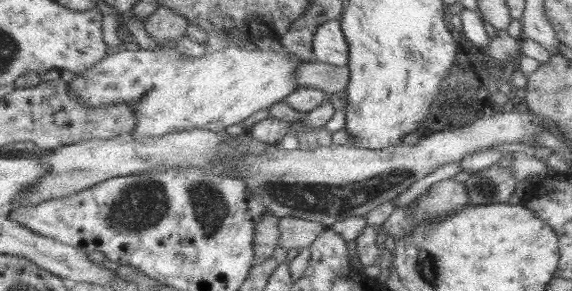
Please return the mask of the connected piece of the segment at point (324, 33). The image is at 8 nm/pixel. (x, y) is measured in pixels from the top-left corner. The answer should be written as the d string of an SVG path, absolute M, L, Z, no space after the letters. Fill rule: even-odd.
M341 20L326 22L319 28L315 38L315 55L320 62L349 66L351 48Z

